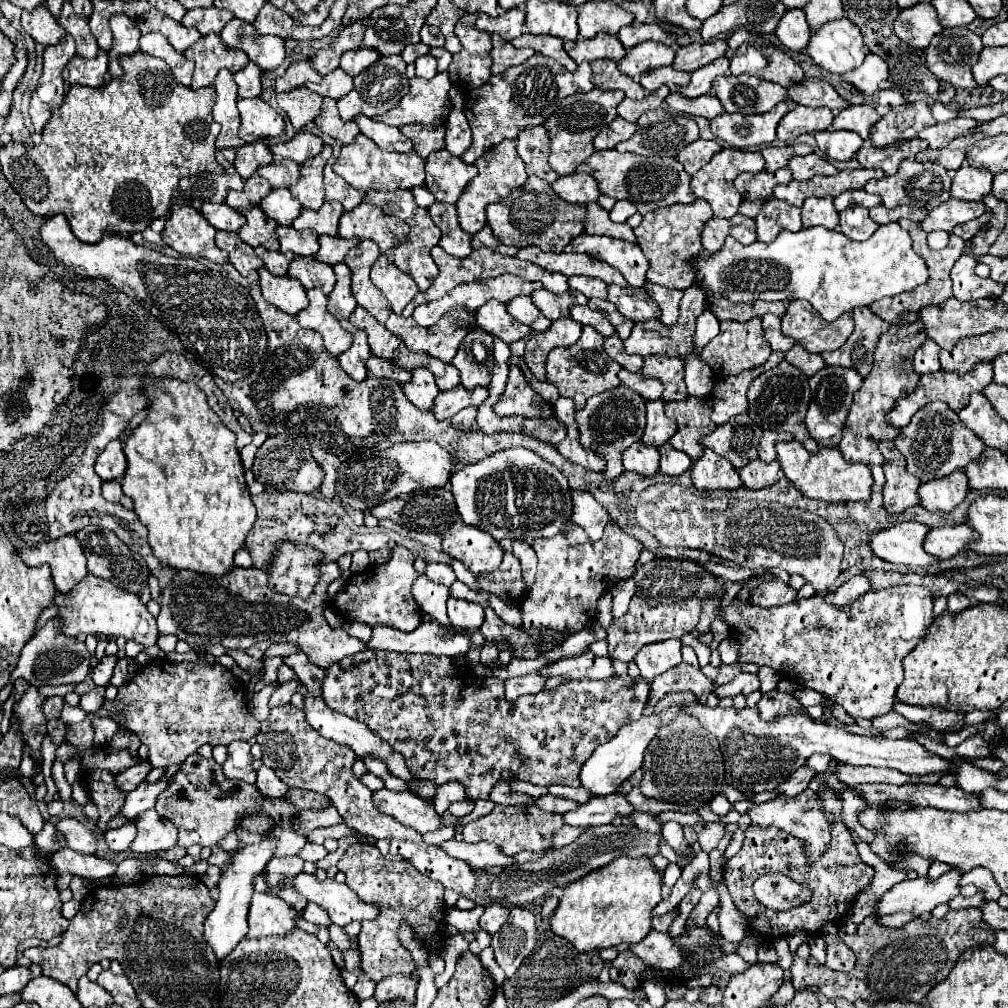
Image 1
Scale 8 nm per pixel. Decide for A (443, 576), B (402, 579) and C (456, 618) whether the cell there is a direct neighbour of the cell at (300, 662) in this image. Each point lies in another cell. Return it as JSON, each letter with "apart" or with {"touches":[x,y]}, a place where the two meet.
{"A":"apart","B":"apart","C":"apart"}

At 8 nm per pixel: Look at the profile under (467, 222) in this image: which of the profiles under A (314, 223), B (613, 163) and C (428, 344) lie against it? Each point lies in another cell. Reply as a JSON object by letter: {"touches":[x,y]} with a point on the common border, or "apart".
{"A":"apart","B":"apart","C":"apart"}

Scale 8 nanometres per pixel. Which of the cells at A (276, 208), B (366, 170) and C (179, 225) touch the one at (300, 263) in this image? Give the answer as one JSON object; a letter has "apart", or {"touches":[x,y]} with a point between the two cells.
{"A":"apart","B":"apart","C":"apart"}

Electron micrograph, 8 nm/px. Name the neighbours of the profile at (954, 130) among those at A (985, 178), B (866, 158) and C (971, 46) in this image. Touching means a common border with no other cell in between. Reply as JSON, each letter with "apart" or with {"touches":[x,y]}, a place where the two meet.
{"A":"apart","B":{"touches":[925,140]},"C":"apart"}

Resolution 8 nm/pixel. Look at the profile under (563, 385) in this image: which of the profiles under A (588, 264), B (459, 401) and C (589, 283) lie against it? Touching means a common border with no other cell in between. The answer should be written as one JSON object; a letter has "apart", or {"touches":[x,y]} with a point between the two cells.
{"A":"apart","B":"apart","C":"apart"}

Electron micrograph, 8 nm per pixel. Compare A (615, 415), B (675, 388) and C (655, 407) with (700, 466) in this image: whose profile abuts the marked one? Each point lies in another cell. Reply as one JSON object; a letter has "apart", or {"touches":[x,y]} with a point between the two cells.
{"A":"apart","B":"apart","C":"apart"}

